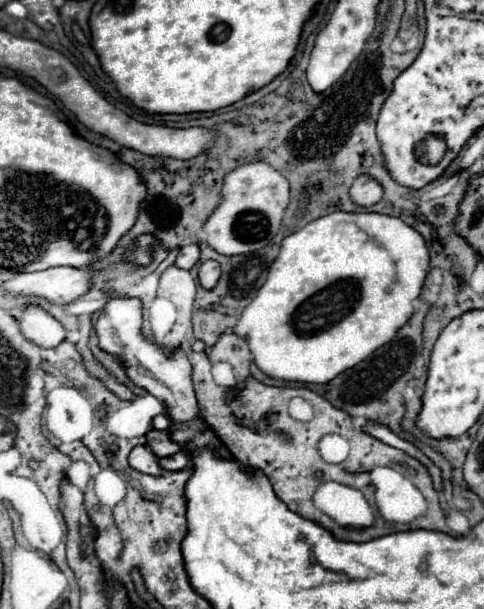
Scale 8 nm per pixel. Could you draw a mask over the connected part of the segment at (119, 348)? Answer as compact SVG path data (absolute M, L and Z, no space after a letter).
M111 298L95 322L95 330L99 334L99 346L107 352L119 354L127 366L129 378L137 386L145 388L147 392L151 392L153 396L157 396L161 402L167 404L169 416L175 422L171 438L177 444L187 446L195 430L203 426L197 400L195 400L195 392L193 392L193 384L191 384L191 364L183 350L175 350L171 356L167 356L161 350L161 346L145 342L145 338L141 336L141 322L143 322L141 302L137 298Z

